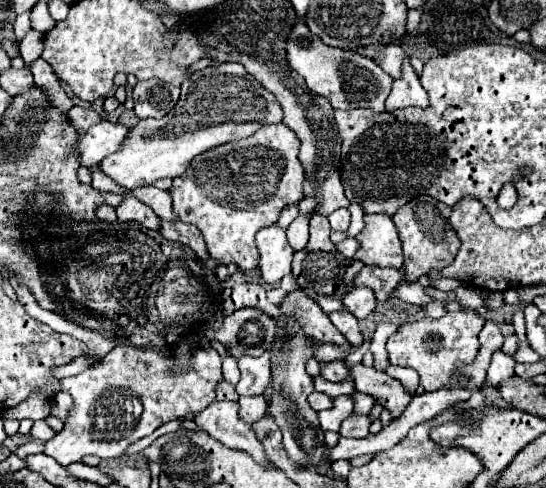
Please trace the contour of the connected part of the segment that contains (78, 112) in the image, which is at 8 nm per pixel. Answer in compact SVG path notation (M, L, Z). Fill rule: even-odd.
M79 105L71 107L69 115L71 115L71 123L78 133L79 129L85 133L89 127L105 119L99 113L95 113L91 107L79 107Z

